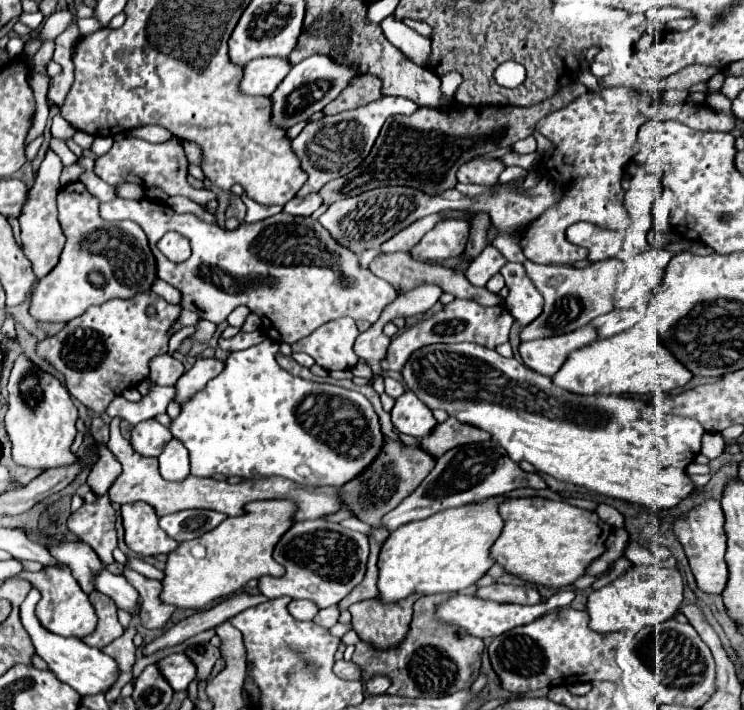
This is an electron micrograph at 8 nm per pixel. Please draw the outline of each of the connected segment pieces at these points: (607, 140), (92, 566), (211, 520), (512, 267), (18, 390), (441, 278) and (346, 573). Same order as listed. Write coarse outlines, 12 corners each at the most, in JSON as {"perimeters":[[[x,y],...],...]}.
{"perimeters":[[[602,89],[546,115],[540,175],[564,195],[520,233],[572,265],[578,221],[628,227],[620,185],[660,93]],[[68,541],[50,551],[70,567],[84,593],[104,567],[90,545]],[[206,509],[170,513],[160,527],[182,543],[218,527],[226,515]],[[520,263],[500,273],[510,289],[506,307],[526,327],[542,313],[544,299]],[[24,353],[6,431],[24,467],[70,465],[78,411]],[[384,253],[370,271],[398,293],[434,283],[458,299],[500,305],[500,295],[474,287],[462,273],[424,265],[408,253]],[[326,519],[294,523],[260,577],[268,599],[322,609],[362,581],[368,537]]]}

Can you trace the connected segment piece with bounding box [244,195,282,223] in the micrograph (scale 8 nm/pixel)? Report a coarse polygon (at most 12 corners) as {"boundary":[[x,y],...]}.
{"boundary":[[244,195],[246,223],[262,221],[282,211],[280,205],[266,207]]}

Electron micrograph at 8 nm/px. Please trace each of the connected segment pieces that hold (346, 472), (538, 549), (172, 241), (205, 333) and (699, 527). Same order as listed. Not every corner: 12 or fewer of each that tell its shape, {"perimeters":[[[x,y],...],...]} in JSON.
{"perimeters":[[[230,353],[160,475],[340,487],[384,435],[358,391]],[[542,497],[500,505],[508,575],[556,589],[584,577],[612,527]],[[178,233],[160,239],[158,249],[174,263],[190,257],[190,241]],[[198,321],[190,339],[206,343],[216,331],[214,323]],[[708,499],[680,517],[680,539],[698,587],[728,581],[724,513]]]}

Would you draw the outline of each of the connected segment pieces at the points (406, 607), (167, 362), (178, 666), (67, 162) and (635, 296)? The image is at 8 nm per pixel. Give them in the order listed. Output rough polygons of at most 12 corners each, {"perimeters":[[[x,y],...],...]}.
{"perimeters":[[[418,595],[350,607],[352,627],[378,649],[398,645]],[[168,353],[150,361],[156,385],[176,385],[184,365]],[[168,655],[160,671],[174,691],[196,677],[188,655]],[[54,137],[50,148],[61,158],[64,166],[78,161],[64,141]],[[652,249],[628,259],[614,305],[650,297],[674,253]]]}

